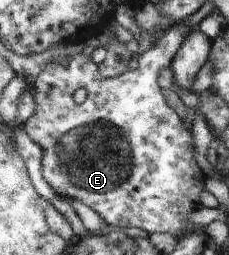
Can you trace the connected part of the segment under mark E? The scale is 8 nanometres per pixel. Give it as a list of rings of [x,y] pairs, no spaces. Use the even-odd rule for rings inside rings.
[[[187,18],[181,22],[174,22],[167,26],[164,35],[158,39],[158,43],[138,58],[138,67],[134,70],[128,69],[125,73],[113,76],[112,78],[103,78],[99,71],[99,64],[95,63],[90,55],[75,52],[72,56],[67,57],[65,63],[61,65],[57,60],[51,62],[43,71],[32,81],[30,88],[34,95],[36,105],[35,111],[25,120],[23,131],[27,133],[30,139],[35,142],[42,151],[41,156],[41,173],[43,179],[49,184],[58,196],[71,200],[77,200],[84,203],[87,207],[98,213],[110,227],[114,230],[126,228],[139,228],[148,234],[168,233],[179,239],[183,234],[195,227],[195,213],[203,207],[201,194],[207,179],[204,171],[199,167],[194,154],[194,139],[190,130],[183,126],[184,121],[179,115],[165,102],[165,96],[161,92],[162,87],[159,85],[158,77],[165,68],[169,68],[178,49],[183,45],[193,29],[186,23]],[[84,88],[87,90],[88,97],[82,104],[77,104],[73,100],[73,93],[76,89]]]

